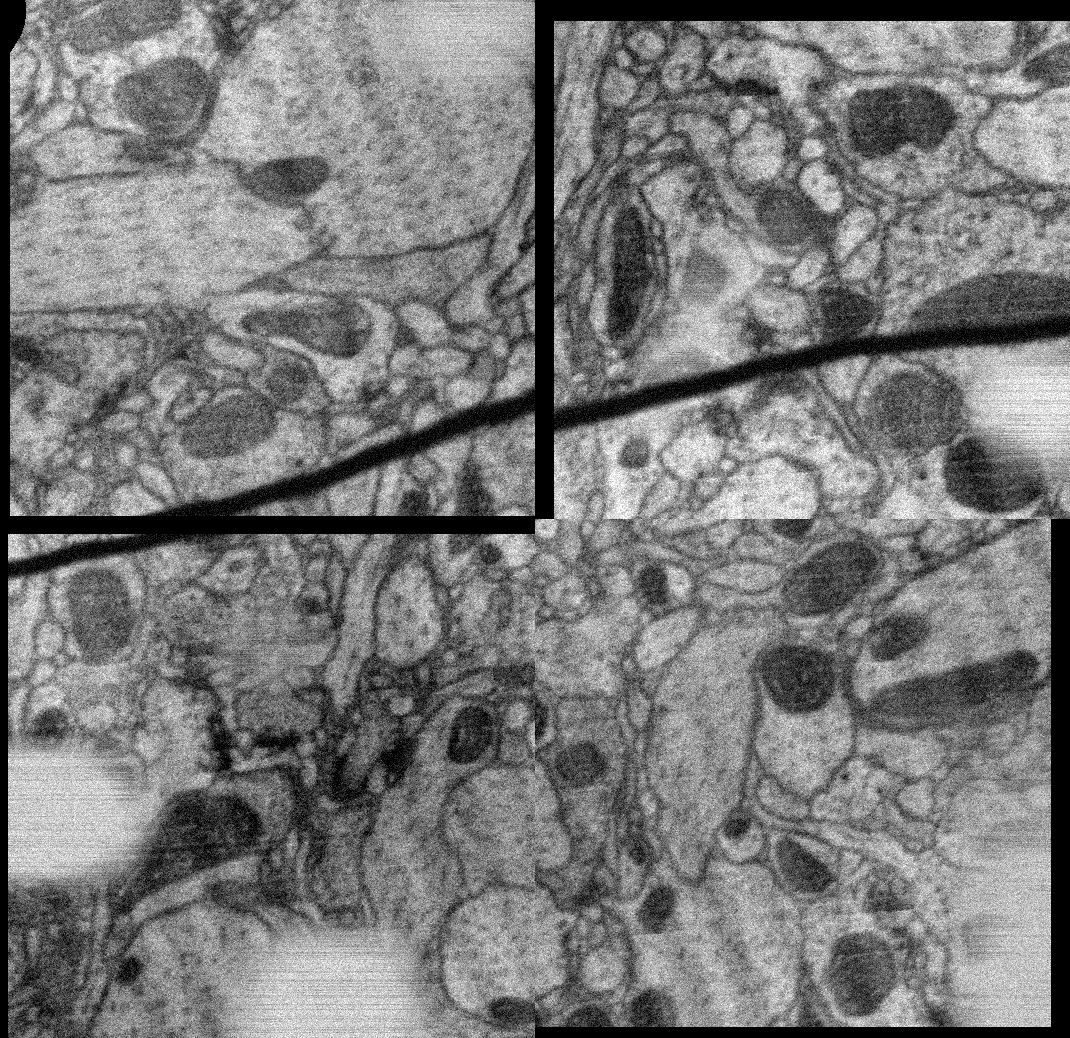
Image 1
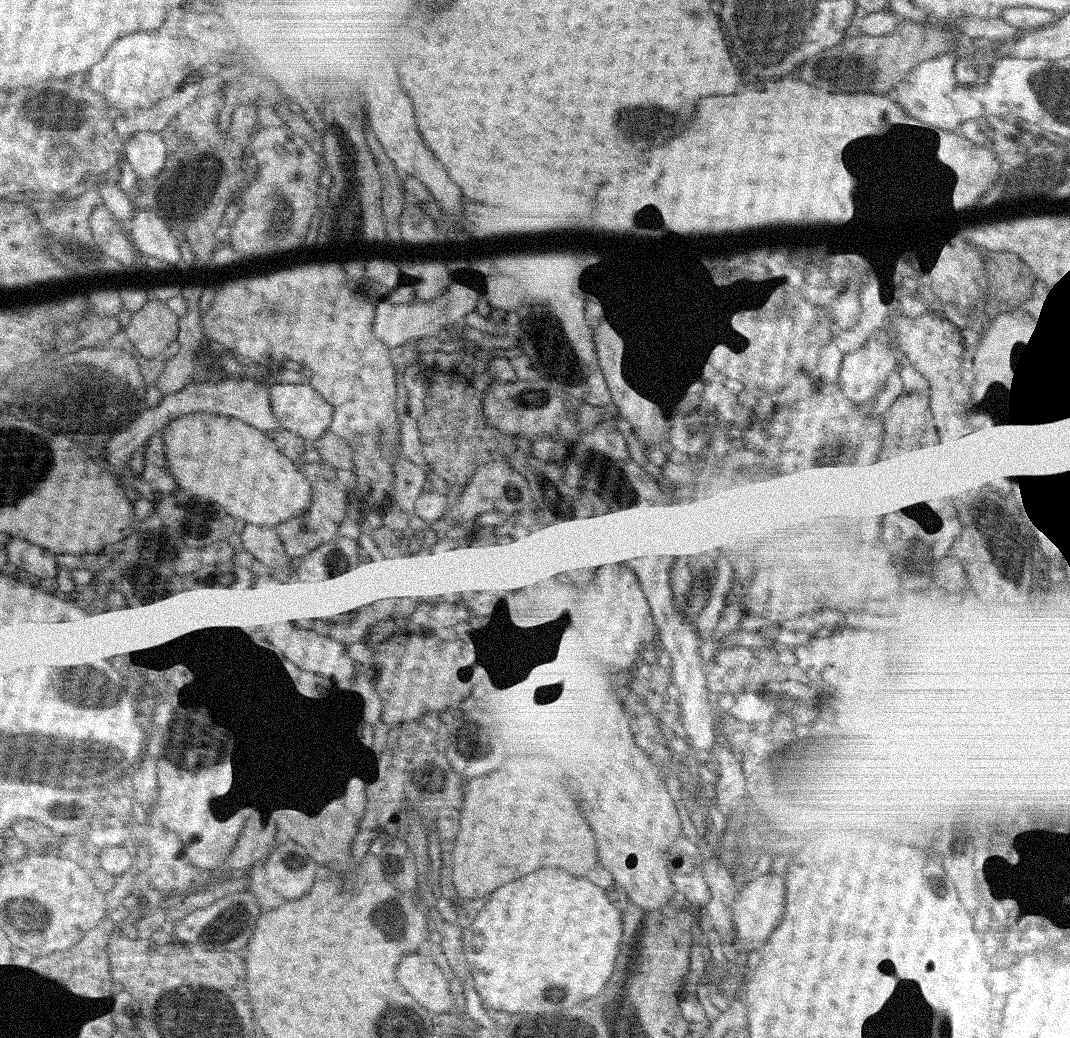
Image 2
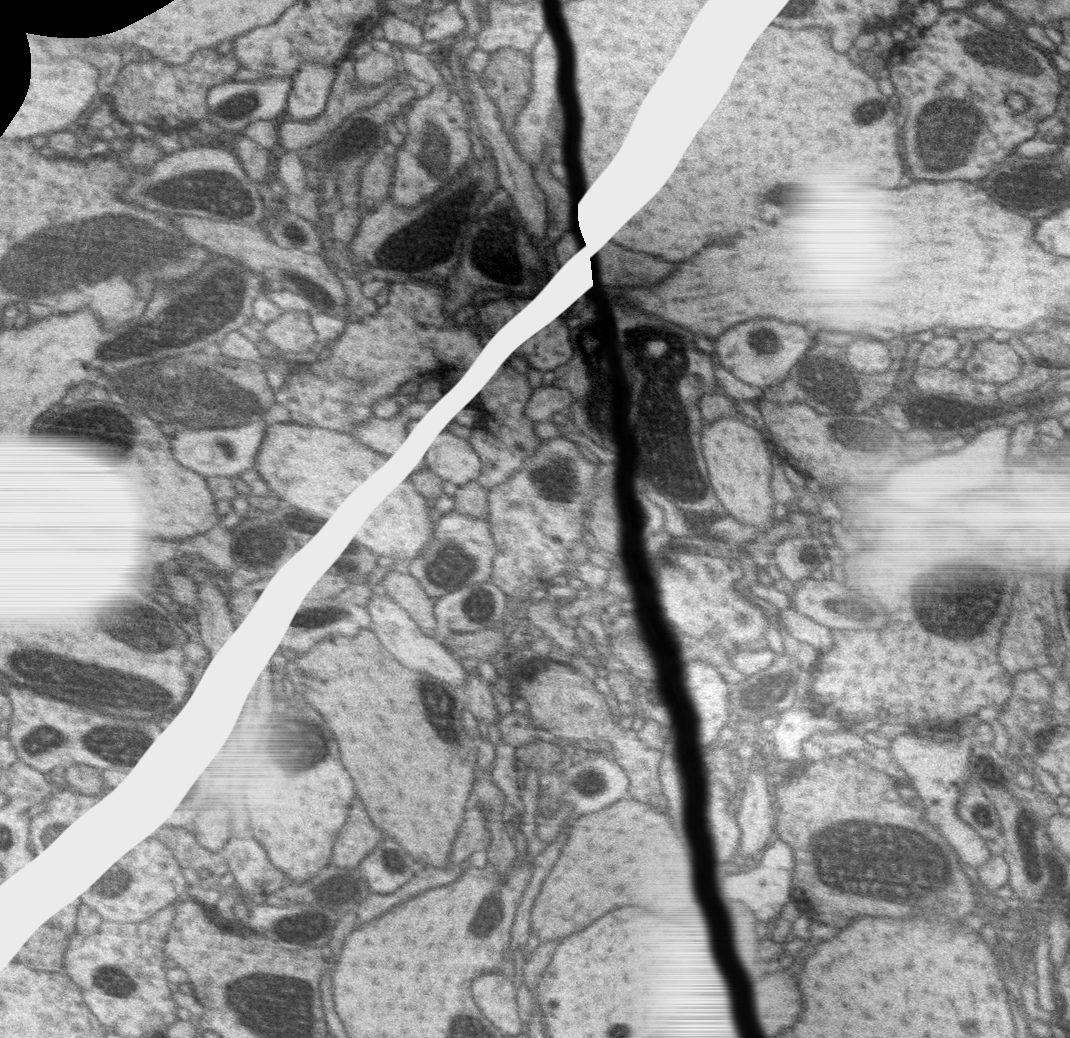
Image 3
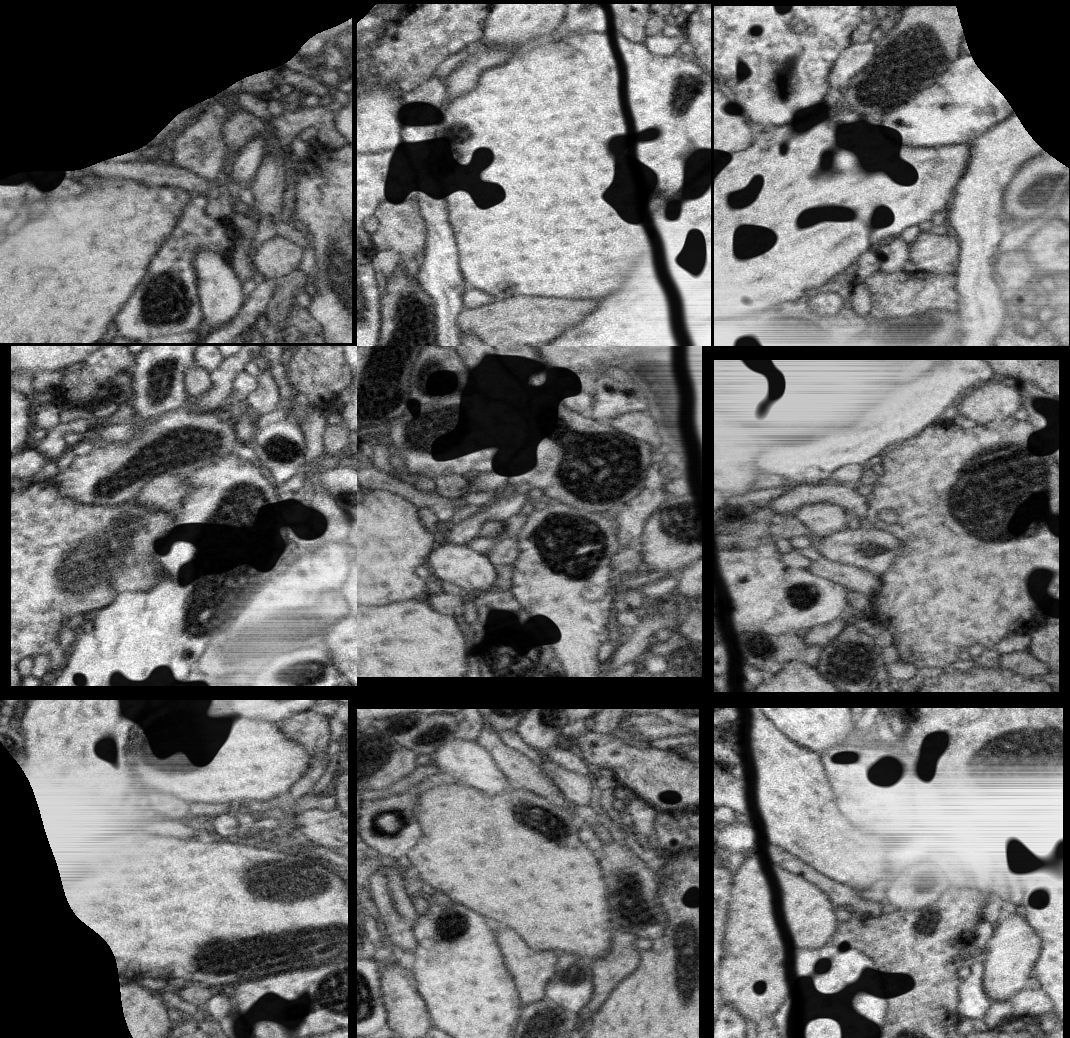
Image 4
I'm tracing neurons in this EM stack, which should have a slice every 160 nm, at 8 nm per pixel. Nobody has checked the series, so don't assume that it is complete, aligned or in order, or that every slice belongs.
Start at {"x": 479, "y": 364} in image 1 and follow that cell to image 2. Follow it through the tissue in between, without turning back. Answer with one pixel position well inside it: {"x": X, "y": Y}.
{"x": 501, "y": 292}

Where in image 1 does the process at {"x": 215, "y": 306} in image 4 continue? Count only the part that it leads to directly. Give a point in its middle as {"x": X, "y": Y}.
{"x": 817, "y": 182}

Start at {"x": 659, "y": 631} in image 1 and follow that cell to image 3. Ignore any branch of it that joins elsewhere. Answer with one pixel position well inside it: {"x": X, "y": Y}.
{"x": 398, "y": 631}

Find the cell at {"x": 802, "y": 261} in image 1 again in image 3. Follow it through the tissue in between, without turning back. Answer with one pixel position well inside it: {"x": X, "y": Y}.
{"x": 292, "y": 175}

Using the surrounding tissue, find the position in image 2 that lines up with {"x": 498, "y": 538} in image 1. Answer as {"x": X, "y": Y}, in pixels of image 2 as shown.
{"x": 503, "y": 480}

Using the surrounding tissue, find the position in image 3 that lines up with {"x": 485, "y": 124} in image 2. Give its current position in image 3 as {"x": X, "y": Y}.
{"x": 612, "y": 145}

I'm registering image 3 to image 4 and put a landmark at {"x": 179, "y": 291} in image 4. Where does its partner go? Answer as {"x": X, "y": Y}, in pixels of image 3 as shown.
{"x": 275, "y": 51}

